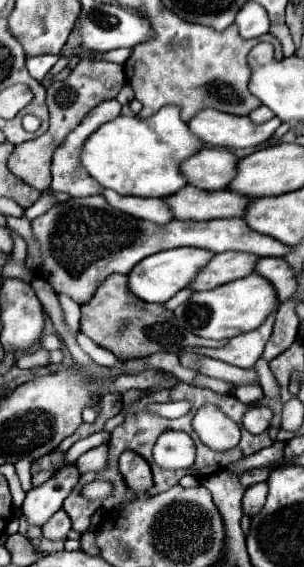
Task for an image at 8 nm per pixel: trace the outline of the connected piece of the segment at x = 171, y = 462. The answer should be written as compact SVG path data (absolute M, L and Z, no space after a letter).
M167 429L159 435L153 447L153 461L165 469L187 469L195 461L193 439L175 429Z

